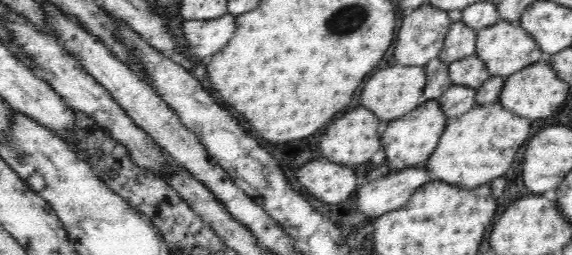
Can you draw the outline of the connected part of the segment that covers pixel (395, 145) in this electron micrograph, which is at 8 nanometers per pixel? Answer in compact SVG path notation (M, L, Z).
M437 99L422 101L420 106L399 119L393 119L381 135L382 149L390 171L420 167L428 162L446 127L447 117Z

